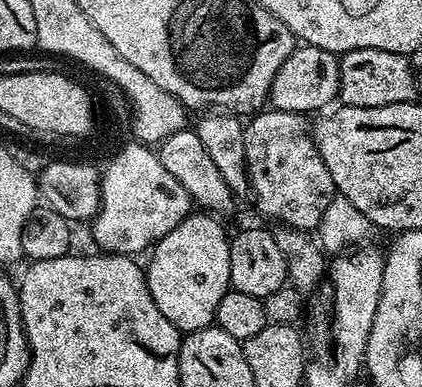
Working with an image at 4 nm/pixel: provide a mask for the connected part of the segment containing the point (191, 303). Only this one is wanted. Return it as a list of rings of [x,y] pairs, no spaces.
[[[203,211],[192,212],[169,235],[156,241],[150,250],[151,262],[145,272],[149,295],[157,303],[157,311],[184,334],[208,328],[214,322],[221,295],[231,288],[229,251],[231,237],[223,230],[218,216]]]

